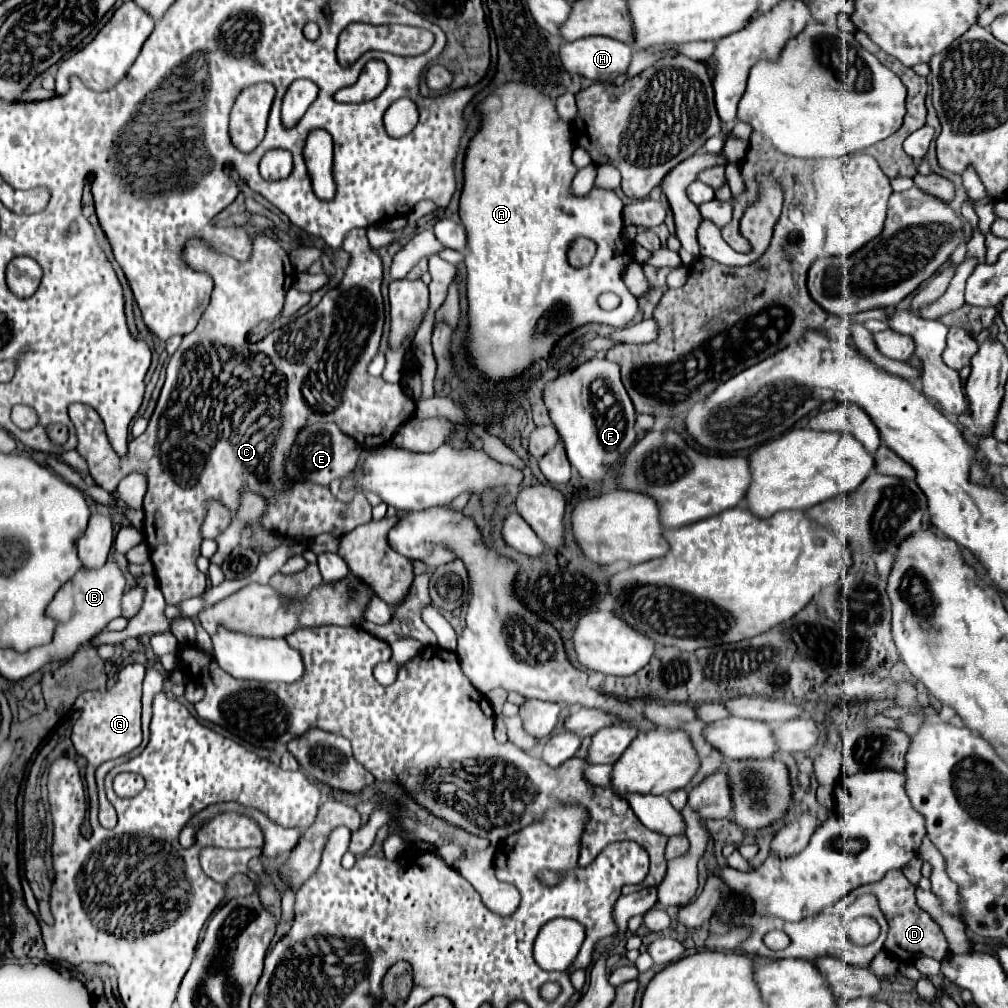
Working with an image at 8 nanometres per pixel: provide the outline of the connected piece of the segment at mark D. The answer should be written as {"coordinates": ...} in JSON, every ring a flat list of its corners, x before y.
{"coordinates":[[893,870,893,872,887,872,879,882,873,882,873,884,867,884,867,886,859,886,855,890,851,890,849,894,845,894,837,904,833,904,831,908,827,908,829,912,841,912,845,906,849,906,851,902,857,900,857,896,861,894,873,894,877,896,879,900,879,908,883,910,883,914,887,916,889,920,889,936,885,940,885,950,895,954,899,960,913,960,913,958,919,958,919,956,929,956,929,958,935,958,935,960,943,960,949,952,949,946,947,946,947,940,941,932,941,928,931,920,931,916,921,910,917,906,917,900,915,900,915,886,905,878,905,874,901,870]]}

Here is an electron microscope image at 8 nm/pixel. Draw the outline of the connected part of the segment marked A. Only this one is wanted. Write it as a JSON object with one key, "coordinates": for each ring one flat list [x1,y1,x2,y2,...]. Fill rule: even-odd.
{"coordinates":[[509,82,509,84,503,84,501,88,497,88,481,104,481,112,483,112,483,126,481,126,479,134,471,140,469,150,467,150,467,158,465,158,465,186,463,186,463,194,461,194,461,200,459,200,459,216,461,216,463,226,467,228,467,248,469,248,469,252,465,256,467,304,469,304,469,308,467,308,469,320,467,320,467,334,465,334,465,360,467,360,467,364,469,364,469,368,473,372,477,372,477,374,481,374,485,378,487,384,503,386,507,382,523,378,523,374,533,364,537,364,539,360,549,362,555,344,563,336,567,336,569,332,585,326,585,324,607,324,607,326,613,326,613,328,627,328,627,326,631,326,633,318,639,312,639,304,637,304,637,298,625,288,625,282,623,282,625,268,635,260,633,258,633,244,625,236,623,202,621,202,621,198,613,190,603,190,603,188,593,188,585,196,575,196,571,192,571,184,573,184,573,178,577,174,577,166,571,160,571,152,573,152,575,144,573,144,571,126,559,118,559,114,555,112,555,104,547,96,541,96,539,92,529,88,527,84,513,84,513,82],[577,236,595,236,595,242,597,242,597,254,595,254,593,262,589,266,581,268,581,270,569,266,569,262,567,262,567,248,569,248,569,244],[605,290,611,290,611,292,619,294,619,298,621,298,621,304,615,310,611,310,611,312,605,312,605,310,601,310,597,306,597,296,601,292,605,292]]}

